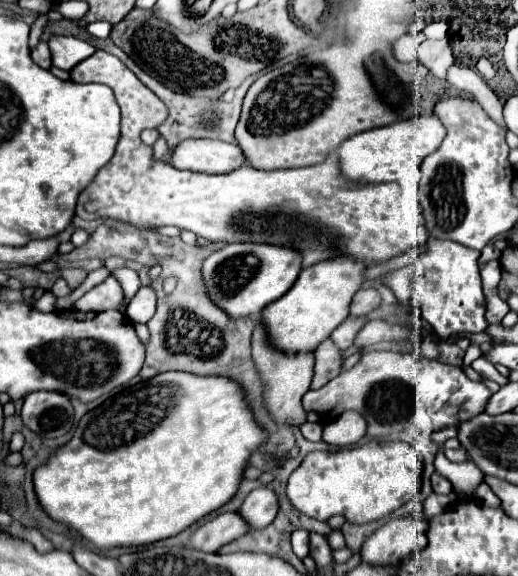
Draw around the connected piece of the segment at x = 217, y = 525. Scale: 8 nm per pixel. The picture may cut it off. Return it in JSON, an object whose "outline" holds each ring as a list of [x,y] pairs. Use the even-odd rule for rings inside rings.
{"outline":[[[236,512],[218,514],[214,520],[200,526],[188,540],[188,546],[202,552],[218,552],[224,544],[234,542],[248,532],[246,522]]]}

